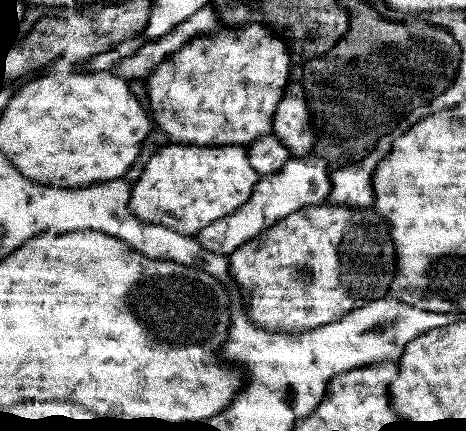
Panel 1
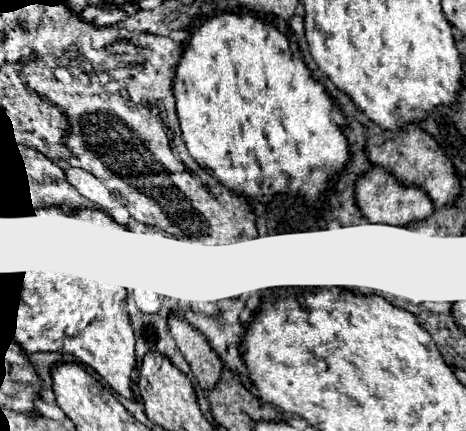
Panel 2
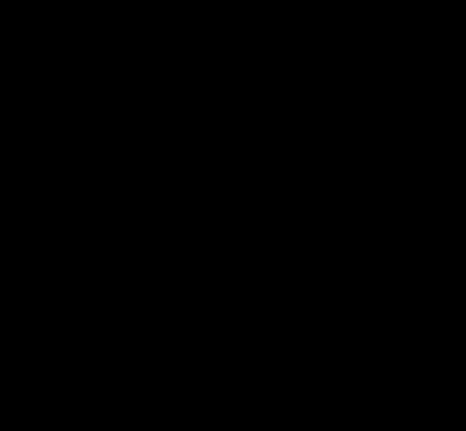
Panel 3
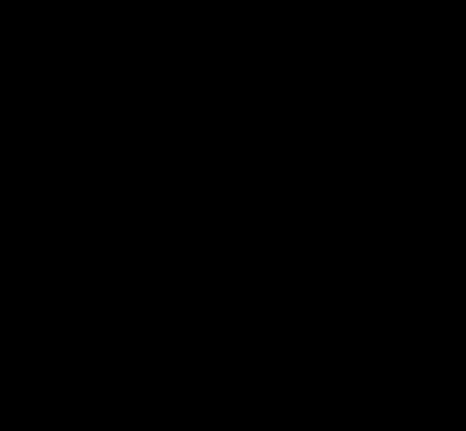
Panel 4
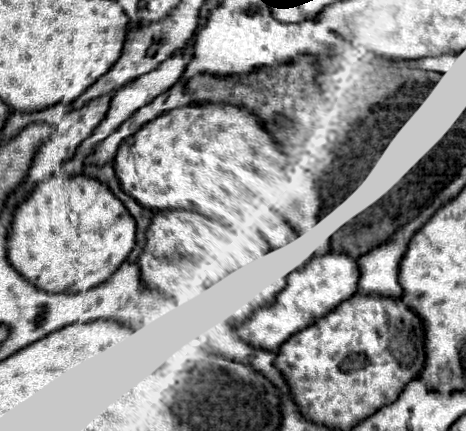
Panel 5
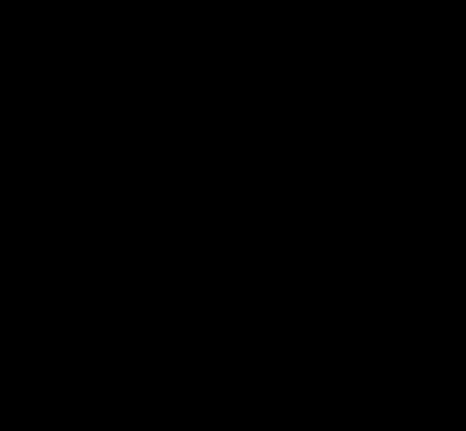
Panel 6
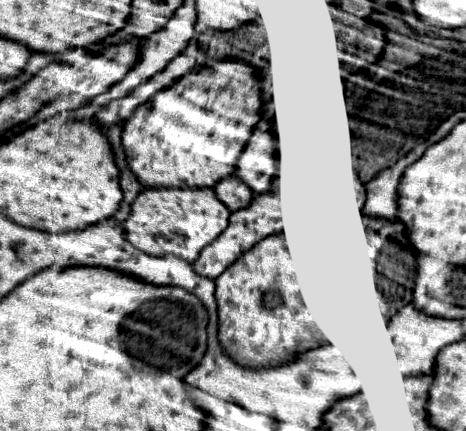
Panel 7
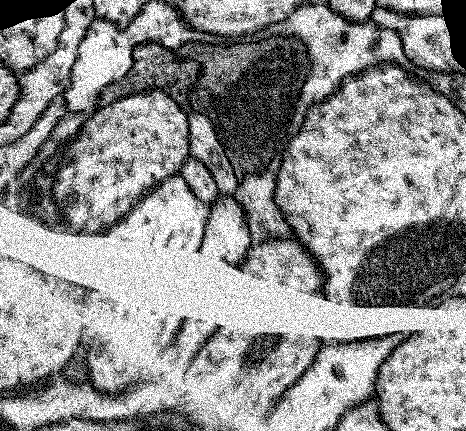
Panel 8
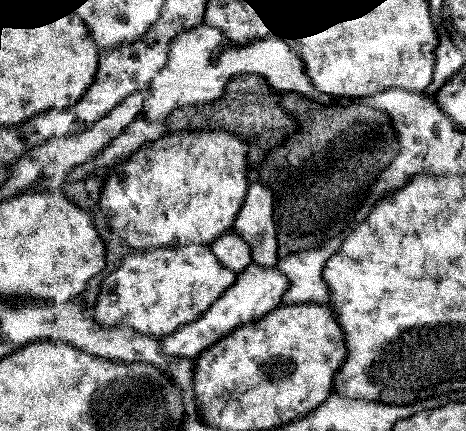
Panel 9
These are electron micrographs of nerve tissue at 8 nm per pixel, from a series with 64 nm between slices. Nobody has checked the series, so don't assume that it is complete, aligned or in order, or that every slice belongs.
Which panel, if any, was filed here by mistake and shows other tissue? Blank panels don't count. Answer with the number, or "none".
2

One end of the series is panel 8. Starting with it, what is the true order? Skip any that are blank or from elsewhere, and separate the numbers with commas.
8, 9, 5, 7, 1

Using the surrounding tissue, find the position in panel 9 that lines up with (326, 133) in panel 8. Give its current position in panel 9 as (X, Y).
(388, 224)

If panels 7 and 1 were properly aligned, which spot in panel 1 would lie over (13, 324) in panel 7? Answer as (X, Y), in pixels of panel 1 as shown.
(10, 287)

